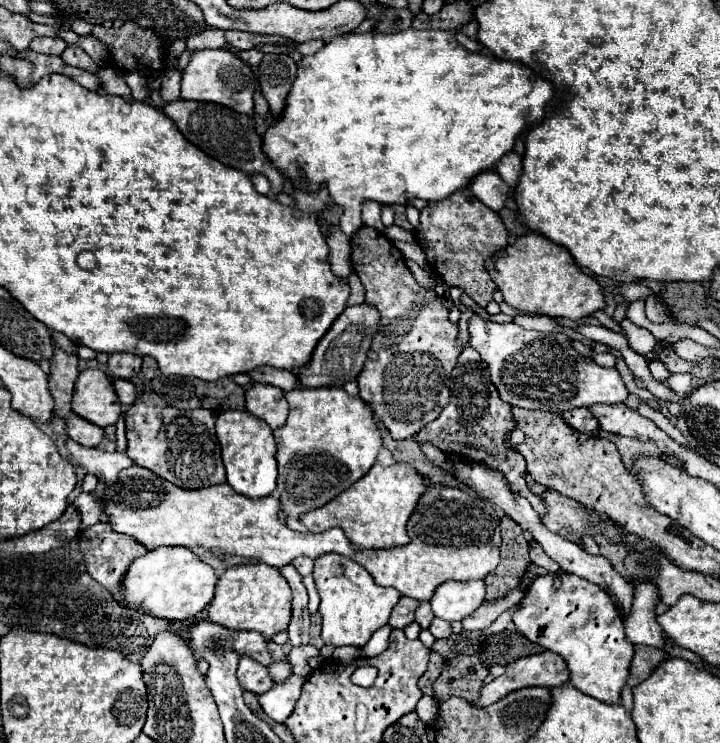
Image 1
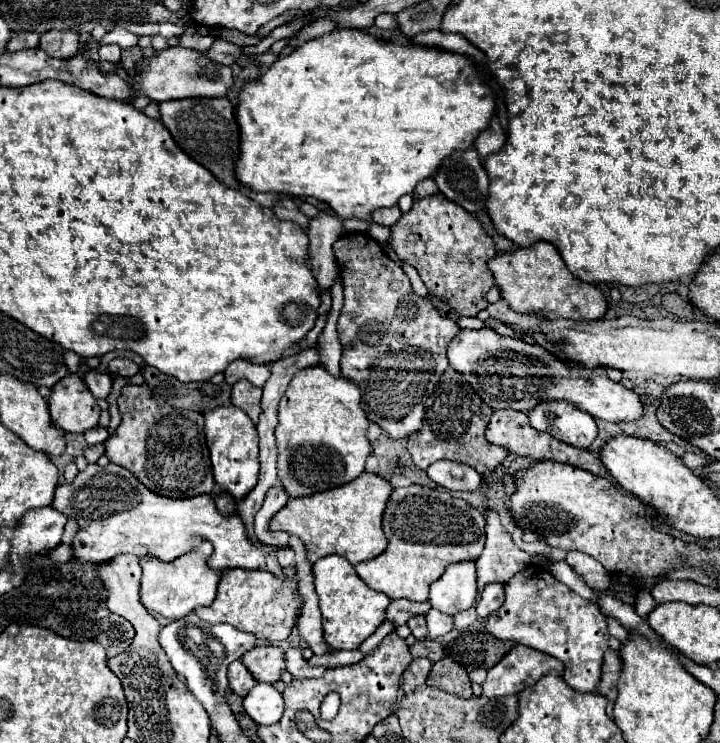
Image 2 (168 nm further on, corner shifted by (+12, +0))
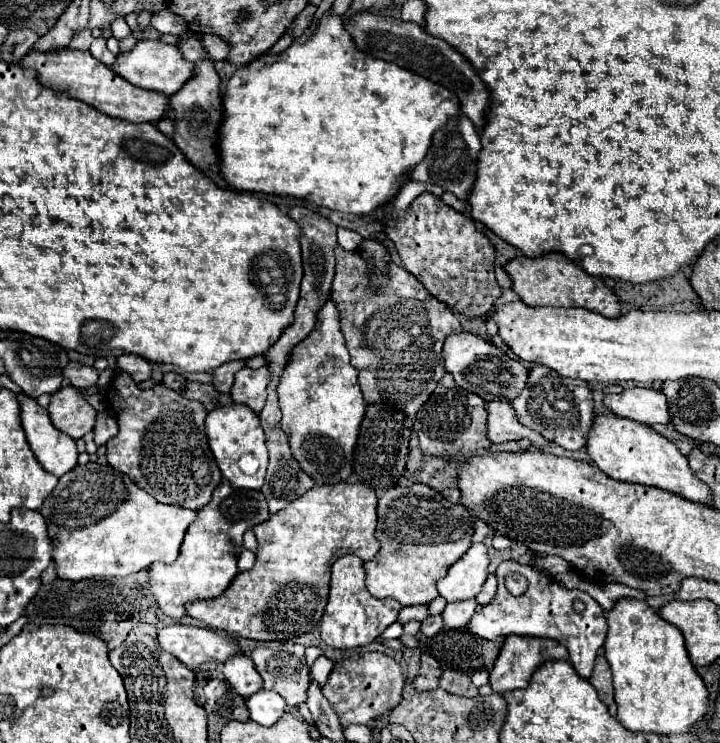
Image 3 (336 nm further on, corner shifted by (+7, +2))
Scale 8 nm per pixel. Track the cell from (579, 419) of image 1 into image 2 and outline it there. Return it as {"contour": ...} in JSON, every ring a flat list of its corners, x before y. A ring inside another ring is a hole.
{"contour":[[564,400,538,404,528,412,528,418,536,430,548,432,576,448,588,448,598,434,594,418]]}

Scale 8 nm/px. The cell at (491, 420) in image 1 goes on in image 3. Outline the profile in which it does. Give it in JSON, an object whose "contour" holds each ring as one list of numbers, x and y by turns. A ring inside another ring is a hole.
{"contour":[[445,374,435,392,429,396,429,400,419,408,415,414,415,424,413,430,419,436,421,450,431,456,443,456,451,458,457,454,473,454,487,450,491,442,487,440,487,414,483,408,485,400,479,398,477,394,471,394,467,390,461,390,451,374]]}

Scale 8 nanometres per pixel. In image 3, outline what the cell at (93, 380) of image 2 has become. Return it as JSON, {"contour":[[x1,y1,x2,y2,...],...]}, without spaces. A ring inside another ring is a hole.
{"contour":[[69,362,65,368,61,368,61,374,63,374,63,378,67,378,69,386,73,386,77,390,95,386,95,382,99,378,99,372,95,368,81,366,79,362]]}

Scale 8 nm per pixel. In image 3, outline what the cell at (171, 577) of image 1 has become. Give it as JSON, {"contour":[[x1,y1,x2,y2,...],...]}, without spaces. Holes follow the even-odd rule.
{"contour":[[223,480,221,486,217,486,213,492,211,502,197,512,195,522,187,528,179,558,173,564,151,566,151,592,157,598,159,608,171,618,183,618,185,604,189,600,209,600,225,592,239,574,237,556,243,534,267,520,267,500,259,490,237,490,231,488,227,480]]}

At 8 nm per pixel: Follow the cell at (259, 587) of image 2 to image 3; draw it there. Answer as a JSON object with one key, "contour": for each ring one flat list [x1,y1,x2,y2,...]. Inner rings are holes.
{"contour":[[357,482,313,486,301,498,293,500,289,506,273,514,269,522,263,522,261,526,253,528,259,543,259,548,255,552,254,567,249,572,241,572,217,600,187,602,187,616,201,620,205,626,213,630,225,630,233,636,251,640,289,640,307,634,323,618,329,596,331,564,345,554,356,554,363,561,369,561,377,554,379,542,375,538,375,522,377,496,371,486]]}

